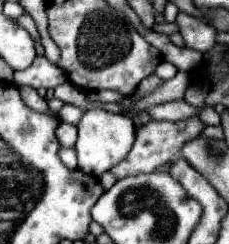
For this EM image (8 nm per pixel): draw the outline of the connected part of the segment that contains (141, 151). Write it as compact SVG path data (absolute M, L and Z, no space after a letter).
M198 117L184 119L184 121L148 121L136 129L136 141L128 157L124 157L110 171L116 175L116 179L124 179L124 177L138 175L138 173L152 173L156 167L180 159L180 151L184 143L190 143L192 139L196 139L202 129L204 129L204 123Z

